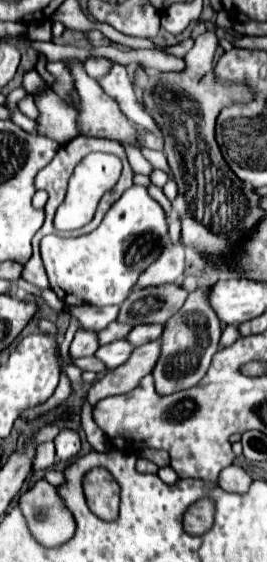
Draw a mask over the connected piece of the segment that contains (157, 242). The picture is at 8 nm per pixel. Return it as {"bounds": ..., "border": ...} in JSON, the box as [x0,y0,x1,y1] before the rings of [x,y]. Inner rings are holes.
{"bounds":[41,185,167,305],"border":[[[131,185],[105,213],[101,225],[77,239],[47,235],[41,239],[41,257],[49,285],[65,305],[121,305],[137,287],[139,275],[159,259],[167,241],[163,207],[143,185]]]}

